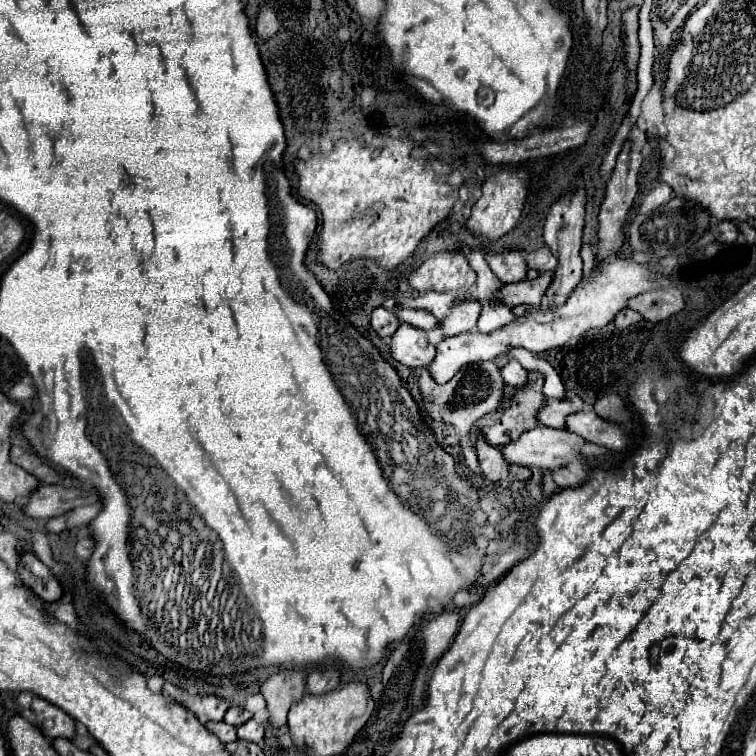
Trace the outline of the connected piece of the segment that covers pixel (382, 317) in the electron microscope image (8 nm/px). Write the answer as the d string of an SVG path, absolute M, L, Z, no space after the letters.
M380 306L380 308L376 308L376 310L372 312L372 322L370 322L370 326L374 328L374 332L376 332L380 338L388 338L388 336L392 336L392 334L398 330L400 322L398 322L398 318L396 318L394 312L388 312L388 310L384 310L384 308Z

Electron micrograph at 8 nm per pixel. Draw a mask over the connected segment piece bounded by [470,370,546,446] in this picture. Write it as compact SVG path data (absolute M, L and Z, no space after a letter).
M530 370L528 372L528 380L522 388L510 388L506 386L506 394L502 398L502 404L498 406L498 410L494 410L492 414L486 414L484 418L480 418L478 422L474 422L472 430L470 430L470 440L472 440L472 446L476 442L476 436L482 434L484 440L490 444L490 446L502 446L506 442L510 442L512 438L518 438L524 430L532 428L532 426L538 426L538 420L536 420L536 412L544 406L546 398L542 394L542 384L544 384L544 376L542 372L538 370Z

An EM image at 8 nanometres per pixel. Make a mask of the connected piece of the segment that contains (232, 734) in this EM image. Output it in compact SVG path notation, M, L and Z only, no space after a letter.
M208 722L206 728L208 728L210 732L214 732L224 744L236 740L236 728L230 726L230 724L226 724L226 722Z

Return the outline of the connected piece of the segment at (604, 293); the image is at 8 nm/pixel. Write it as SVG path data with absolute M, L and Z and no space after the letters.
M582 246L582 260L584 260L584 274L582 282L572 290L568 300L560 306L548 306L546 310L528 310L524 316L512 320L500 330L494 330L490 334L482 332L466 332L460 336L444 338L436 346L436 358L428 364L428 372L434 378L436 384L444 384L454 378L454 374L470 366L474 362L486 362L486 360L496 360L500 356L506 356L512 348L526 348L530 352L546 352L552 348L564 346L570 338L576 338L584 334L590 328L602 328L608 322L614 320L616 312L626 308L626 300L632 296L638 296L648 290L656 290L658 286L648 280L650 276L650 264L634 264L626 262L620 258L606 257L596 270L596 256L591 252L591 246Z

